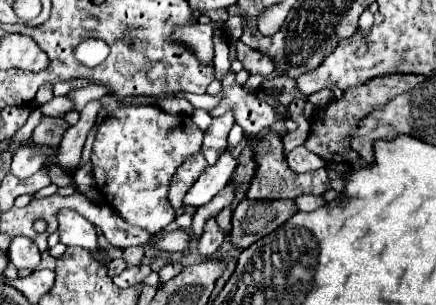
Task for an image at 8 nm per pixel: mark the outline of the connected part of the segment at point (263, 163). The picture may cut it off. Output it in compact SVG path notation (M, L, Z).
M274 133L258 143L256 161L258 161L258 171L248 189L250 199L296 199L300 195L324 195L330 189L330 179L326 169L310 171L304 175L294 173L282 155L282 139Z

